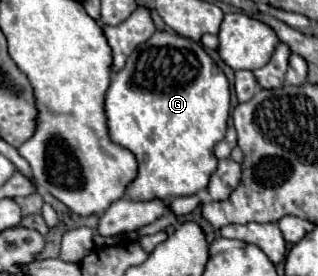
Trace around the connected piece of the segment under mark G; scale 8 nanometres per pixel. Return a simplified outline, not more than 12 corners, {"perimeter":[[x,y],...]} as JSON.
{"perimeter":[[156,31],[106,91],[132,201],[206,189],[230,85]]}

